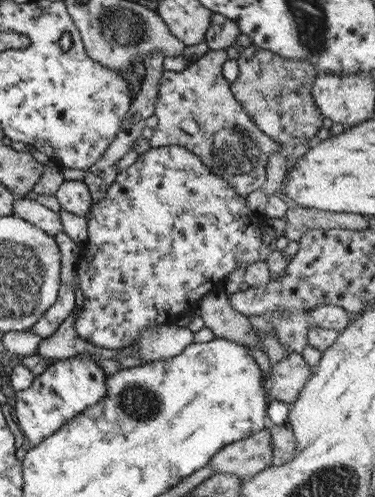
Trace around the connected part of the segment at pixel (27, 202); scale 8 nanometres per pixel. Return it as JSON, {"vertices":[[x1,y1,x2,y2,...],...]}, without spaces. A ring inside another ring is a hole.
{"vertices":[[17,197,13,204,14,216,32,223,53,237,63,232,60,213,44,206,39,199]]}

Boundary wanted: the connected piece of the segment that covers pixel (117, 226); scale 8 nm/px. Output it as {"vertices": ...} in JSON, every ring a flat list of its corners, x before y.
{"vertices":[[174,144,151,148,139,155,138,160,132,166,116,175,106,194,97,203,91,205,86,216,88,237,81,247,76,272,84,296,84,305,81,314,76,318,75,331,82,340,87,340,90,344,102,346,102,348,126,351,128,346,131,346,145,330,174,321,182,314,195,311,200,300,202,300,202,296,206,296,209,292,219,292,224,289,227,274,240,267,246,268,259,260,266,260,276,247,274,244,265,245,263,241,265,226,254,224,252,218,256,218,256,212,248,208,247,197,241,197,239,191,232,188,221,176,214,174,206,164,202,164,202,160,199,160,192,151]]}

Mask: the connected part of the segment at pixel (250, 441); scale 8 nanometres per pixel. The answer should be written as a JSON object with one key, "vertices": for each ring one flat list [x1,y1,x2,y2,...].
{"vertices":[[265,428,244,440,225,446,211,458,208,465,215,470,213,475,226,473,244,481,266,470,272,461,272,442]]}

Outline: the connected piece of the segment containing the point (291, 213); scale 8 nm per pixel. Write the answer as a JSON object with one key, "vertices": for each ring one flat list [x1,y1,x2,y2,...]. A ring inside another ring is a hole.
{"vertices":[[290,205,285,214,284,236,289,241,299,241,302,235,313,228,356,228,356,218,352,214,341,214,330,210,318,210]]}

